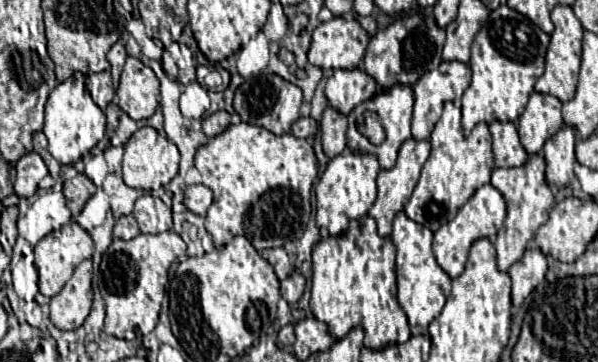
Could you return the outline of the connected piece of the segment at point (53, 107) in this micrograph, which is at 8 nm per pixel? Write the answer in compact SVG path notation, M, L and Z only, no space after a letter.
M74 73L66 81L62 81L48 97L46 103L46 123L44 123L44 133L48 137L48 151L52 157L64 165L72 165L80 161L84 155L90 153L90 149L104 137L104 127L106 127L106 115L98 105L94 105L86 85L84 85L84 75Z

